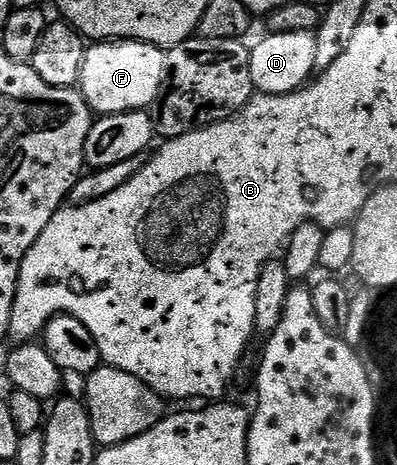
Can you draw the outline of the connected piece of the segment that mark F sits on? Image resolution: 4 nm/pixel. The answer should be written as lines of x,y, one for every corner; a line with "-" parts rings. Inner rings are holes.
108,39
103,43
92,43
84,50
84,62
80,68
78,88
84,94
86,103
93,114
129,113
135,109
147,110
158,95
158,87
162,87
162,71
164,70
165,50
159,45
148,45
145,41
121,41

